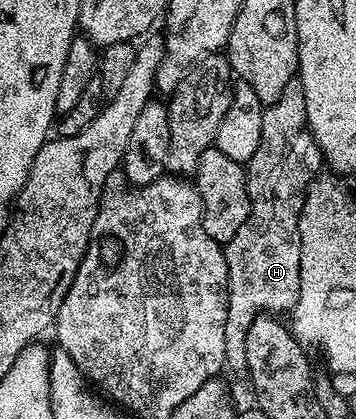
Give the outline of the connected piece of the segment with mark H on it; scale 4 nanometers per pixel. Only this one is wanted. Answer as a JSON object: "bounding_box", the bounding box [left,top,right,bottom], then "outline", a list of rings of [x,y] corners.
{"bounding_box":[224,78,323,373],"outline":[[[294,78],[284,85],[284,93],[276,102],[269,104],[264,110],[264,129],[260,129],[260,145],[256,153],[252,153],[250,162],[245,164],[246,184],[250,198],[248,221],[240,225],[240,230],[232,241],[224,245],[226,264],[228,265],[228,321],[224,325],[225,366],[240,373],[246,371],[245,338],[248,327],[258,315],[263,313],[289,312],[300,293],[300,209],[304,205],[304,197],[308,185],[314,176],[323,170],[322,150],[310,132],[304,101],[304,85],[302,80]]]}

